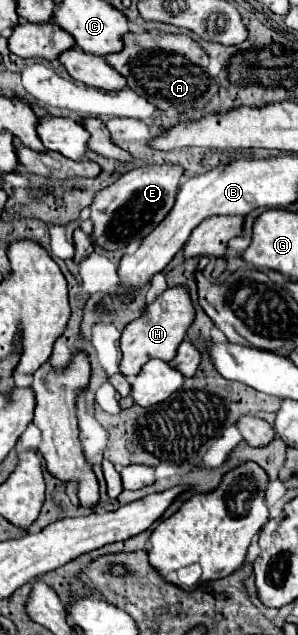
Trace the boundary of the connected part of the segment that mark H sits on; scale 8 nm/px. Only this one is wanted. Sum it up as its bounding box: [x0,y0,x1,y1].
[120,285,196,377]

